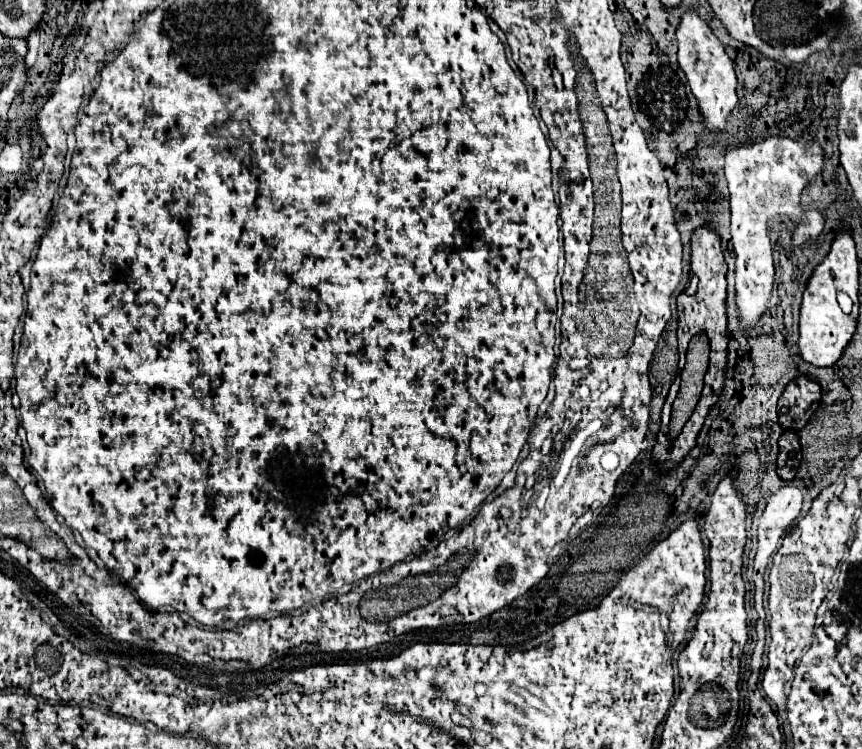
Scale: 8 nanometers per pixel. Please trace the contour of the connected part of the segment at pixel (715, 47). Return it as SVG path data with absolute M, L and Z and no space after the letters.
M687 8L685 14L681 16L675 38L679 42L679 66L683 68L687 80L689 80L689 86L691 86L695 98L699 100L699 110L705 116L707 128L723 130L727 114L737 104L737 92L735 92L737 78L733 72L731 58L727 56L723 44L713 34L713 30L707 26L707 22L693 8Z

